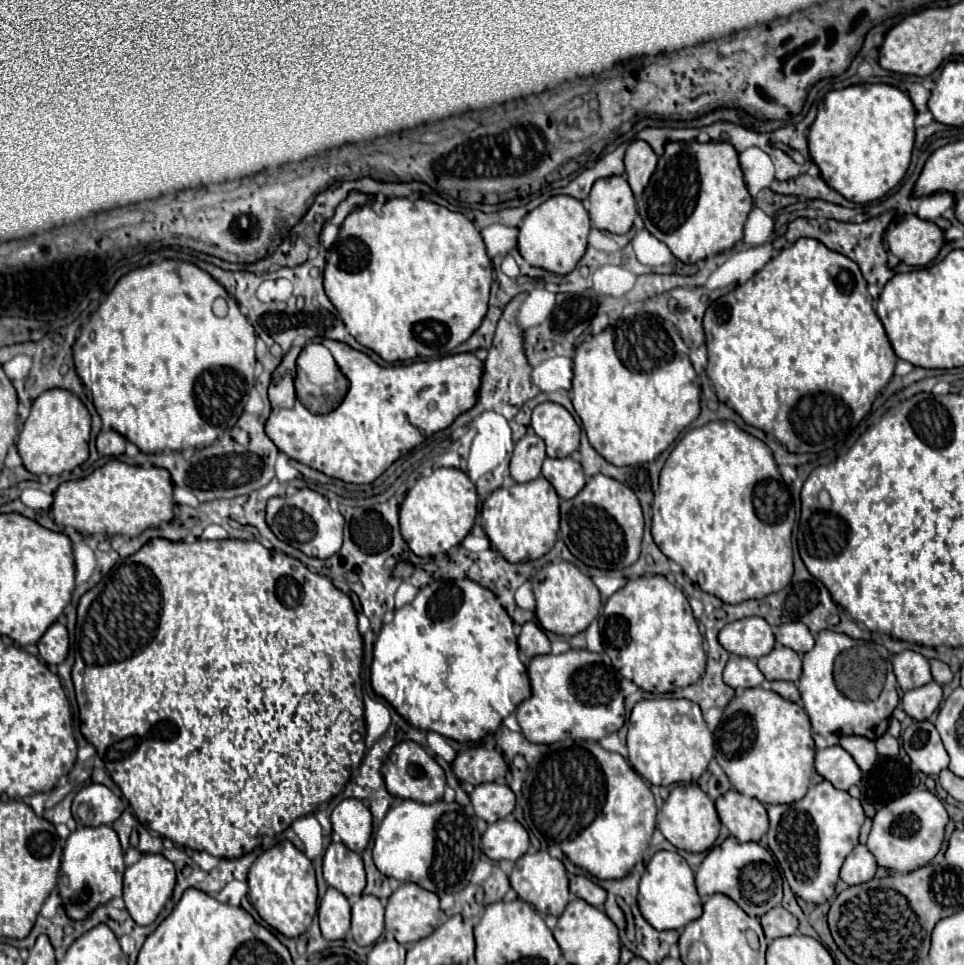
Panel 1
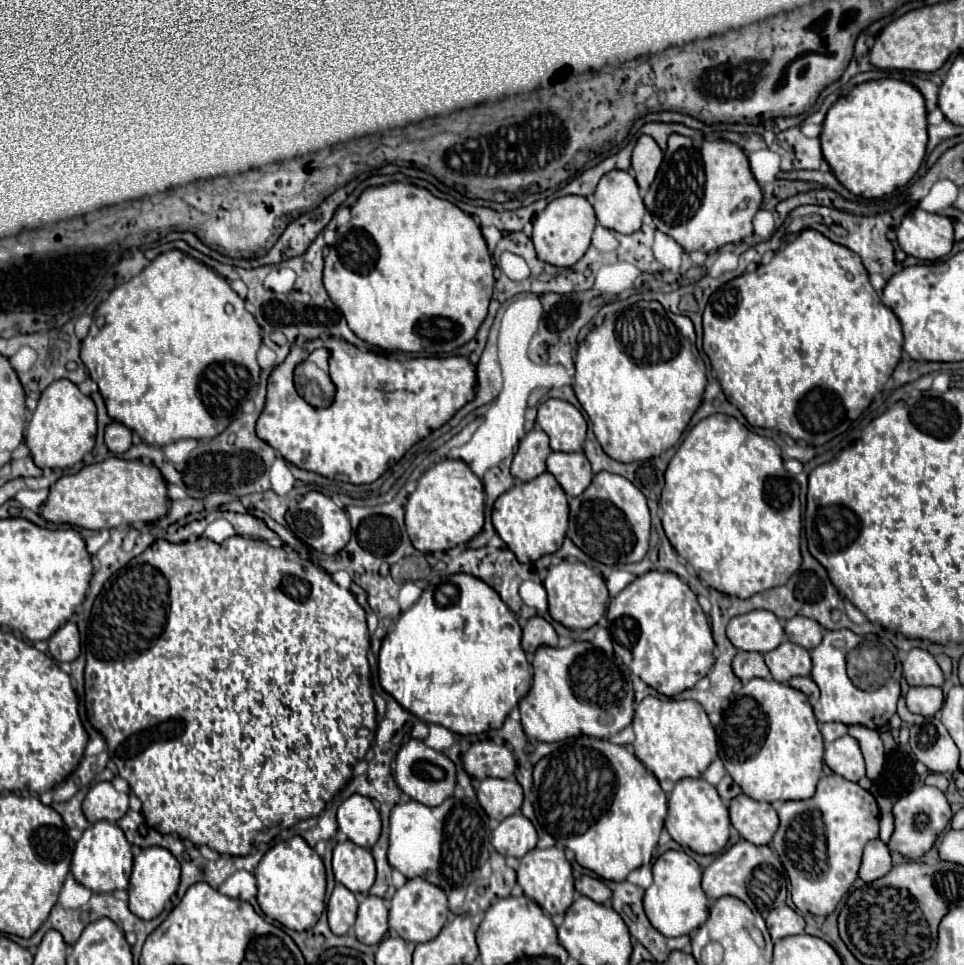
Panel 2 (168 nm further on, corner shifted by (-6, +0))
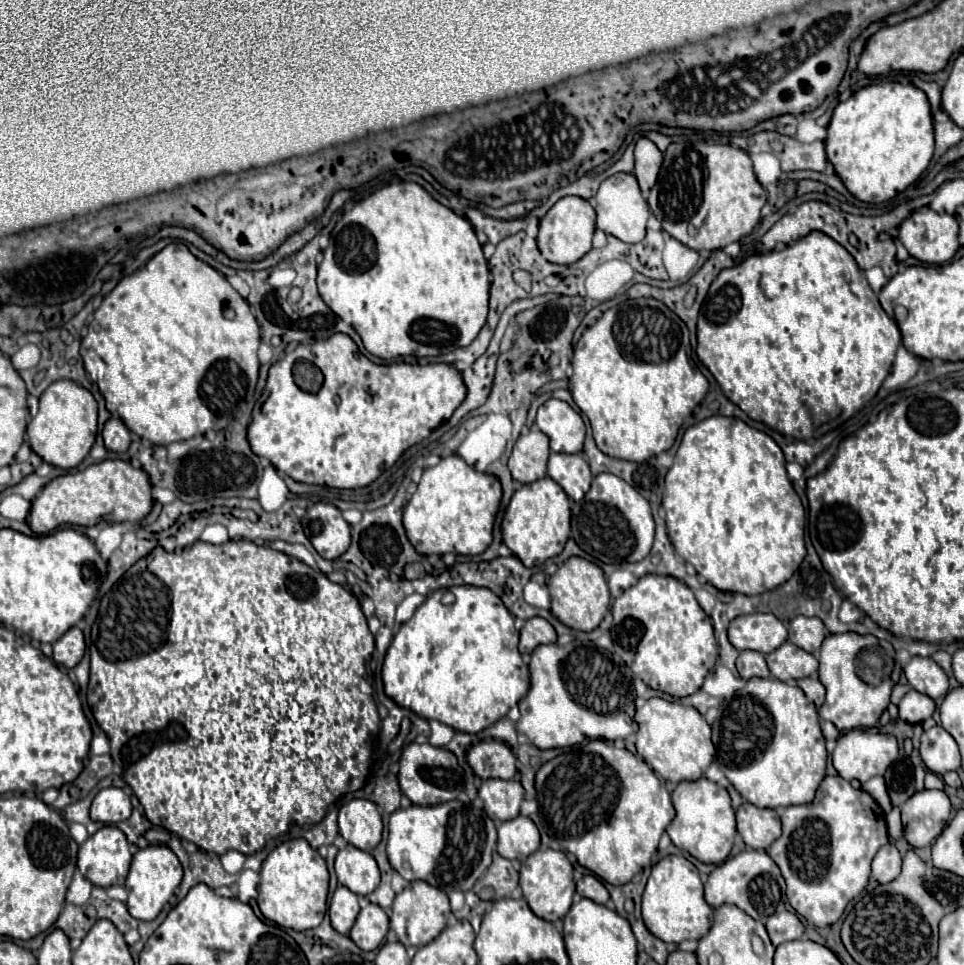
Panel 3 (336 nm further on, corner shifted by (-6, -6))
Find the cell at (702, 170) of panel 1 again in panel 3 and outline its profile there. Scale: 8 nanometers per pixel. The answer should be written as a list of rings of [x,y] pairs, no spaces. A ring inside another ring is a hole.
[[[671,143],[665,151],[661,175],[649,193],[649,207],[663,229],[695,251],[723,249],[749,235],[761,219],[767,193],[753,173],[749,155],[721,143]]]

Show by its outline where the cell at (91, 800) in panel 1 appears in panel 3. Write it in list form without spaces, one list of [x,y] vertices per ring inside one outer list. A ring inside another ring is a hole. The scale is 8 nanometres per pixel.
[[[119,787],[101,789],[91,803],[91,819],[99,823],[115,825],[119,821],[129,819],[129,815],[131,815],[131,799]]]

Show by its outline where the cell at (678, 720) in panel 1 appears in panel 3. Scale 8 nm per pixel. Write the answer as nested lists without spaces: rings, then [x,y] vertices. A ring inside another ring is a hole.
[[[651,697],[641,709],[635,713],[637,721],[637,753],[645,759],[645,763],[665,781],[685,781],[699,779],[705,775],[715,747],[711,741],[711,727],[699,715],[697,709],[685,707],[681,703],[665,701],[661,697]]]

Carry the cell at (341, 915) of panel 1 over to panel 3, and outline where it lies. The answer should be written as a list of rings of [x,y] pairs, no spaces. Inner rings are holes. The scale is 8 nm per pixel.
[[[337,887],[337,891],[333,893],[331,905],[329,905],[329,917],[331,917],[331,925],[347,935],[355,923],[359,915],[359,901],[357,895],[353,891],[349,891],[347,887]]]

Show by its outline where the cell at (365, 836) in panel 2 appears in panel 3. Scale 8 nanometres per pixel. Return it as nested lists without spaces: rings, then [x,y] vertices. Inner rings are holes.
[[[353,799],[339,809],[339,833],[343,839],[363,851],[373,851],[381,841],[381,815],[369,799]]]

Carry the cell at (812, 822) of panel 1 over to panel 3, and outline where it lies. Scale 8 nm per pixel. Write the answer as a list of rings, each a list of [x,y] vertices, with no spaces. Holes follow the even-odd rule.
[[[825,777],[809,805],[793,805],[781,813],[783,835],[769,847],[769,857],[779,865],[787,881],[789,905],[811,925],[829,927],[837,923],[851,899],[855,899],[869,883],[871,861],[879,847],[889,841],[885,813],[877,801],[863,789],[853,789],[843,777]]]

